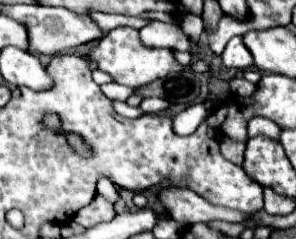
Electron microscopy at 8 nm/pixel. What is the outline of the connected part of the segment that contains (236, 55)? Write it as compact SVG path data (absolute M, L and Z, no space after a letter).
M233 37L225 51L221 53L221 59L227 67L235 67L235 69L247 69L253 65L253 55L249 53L249 49L243 43L243 37Z

